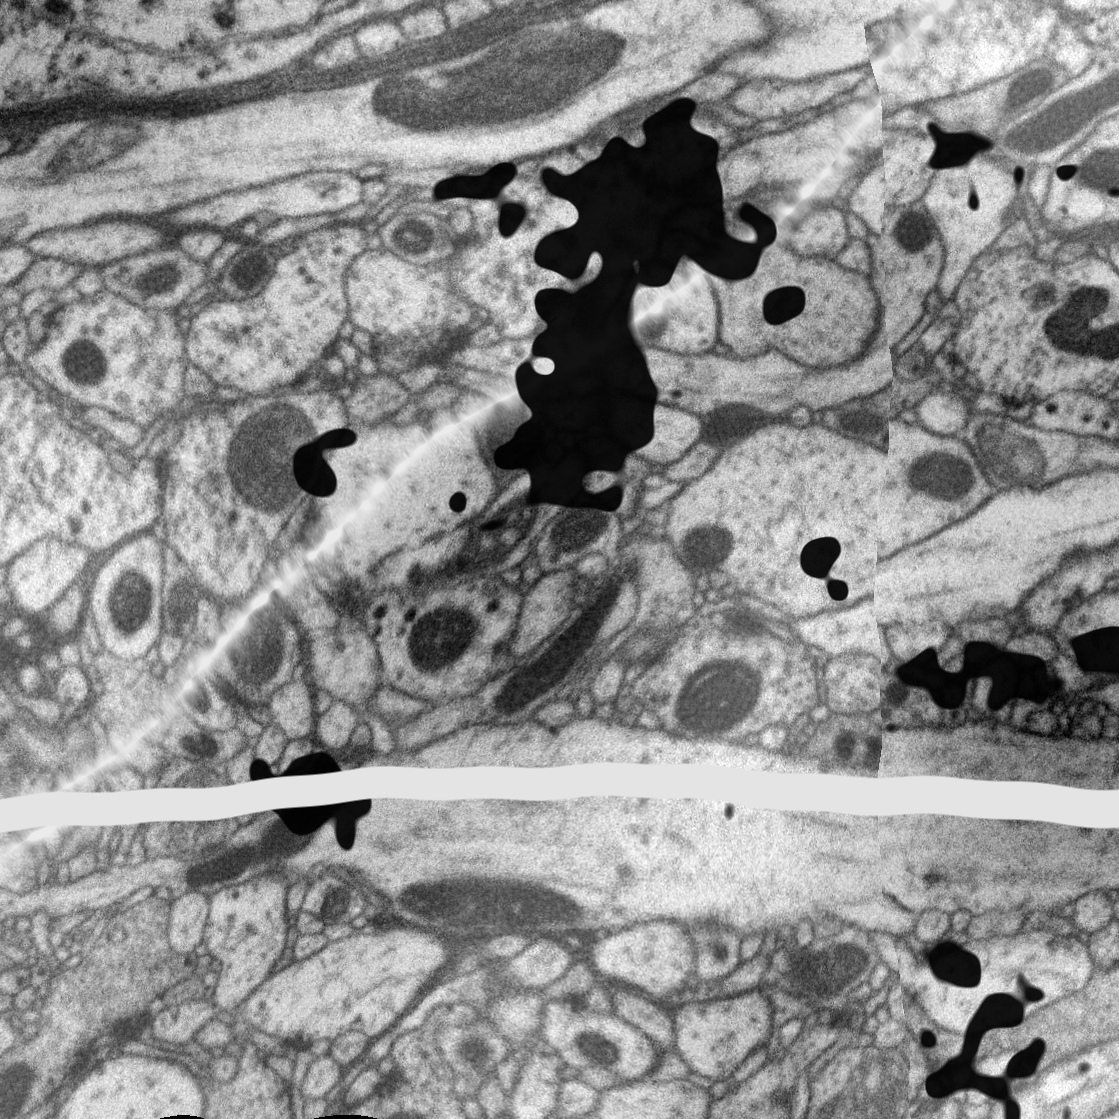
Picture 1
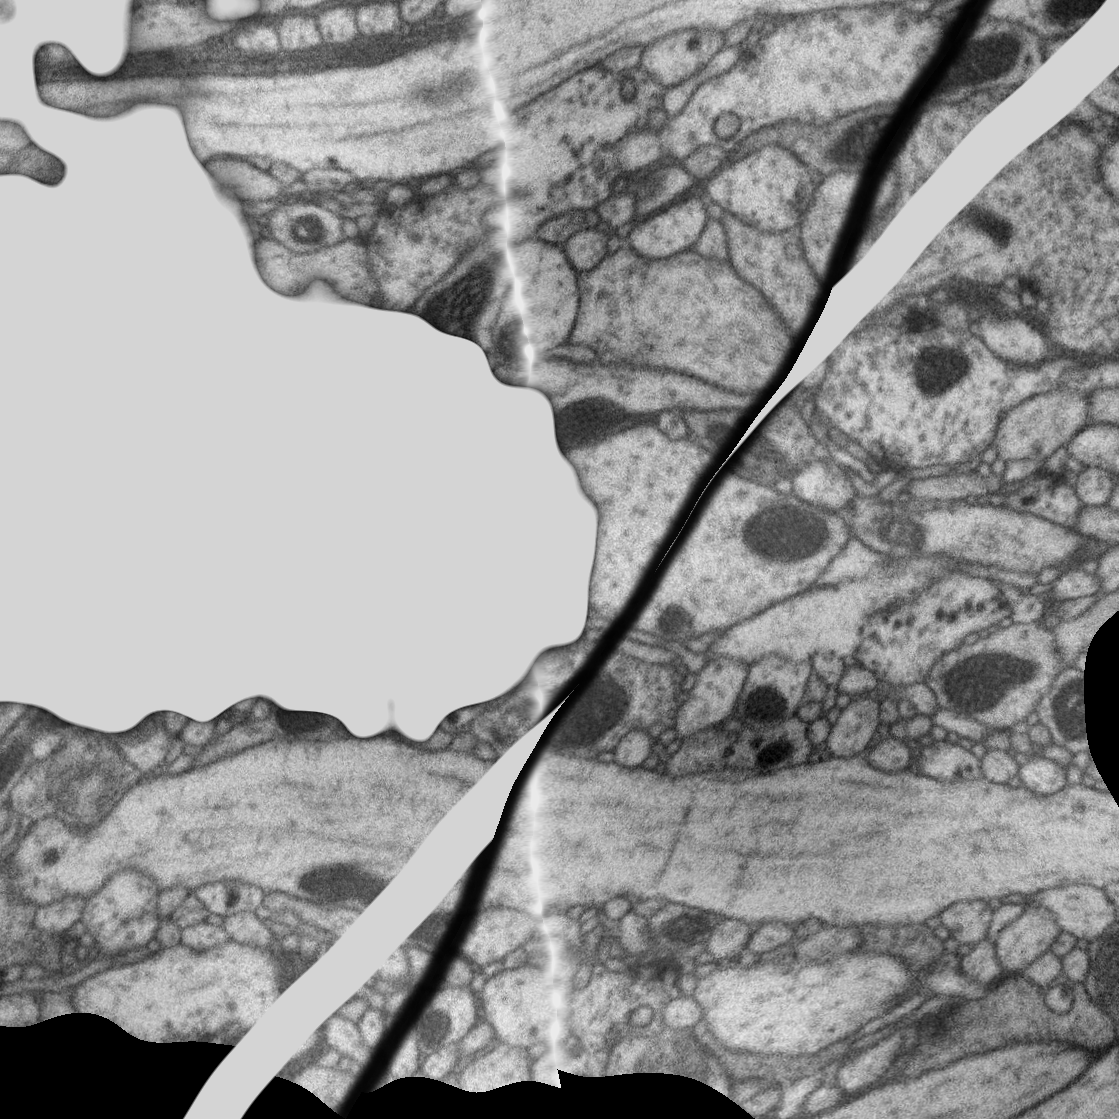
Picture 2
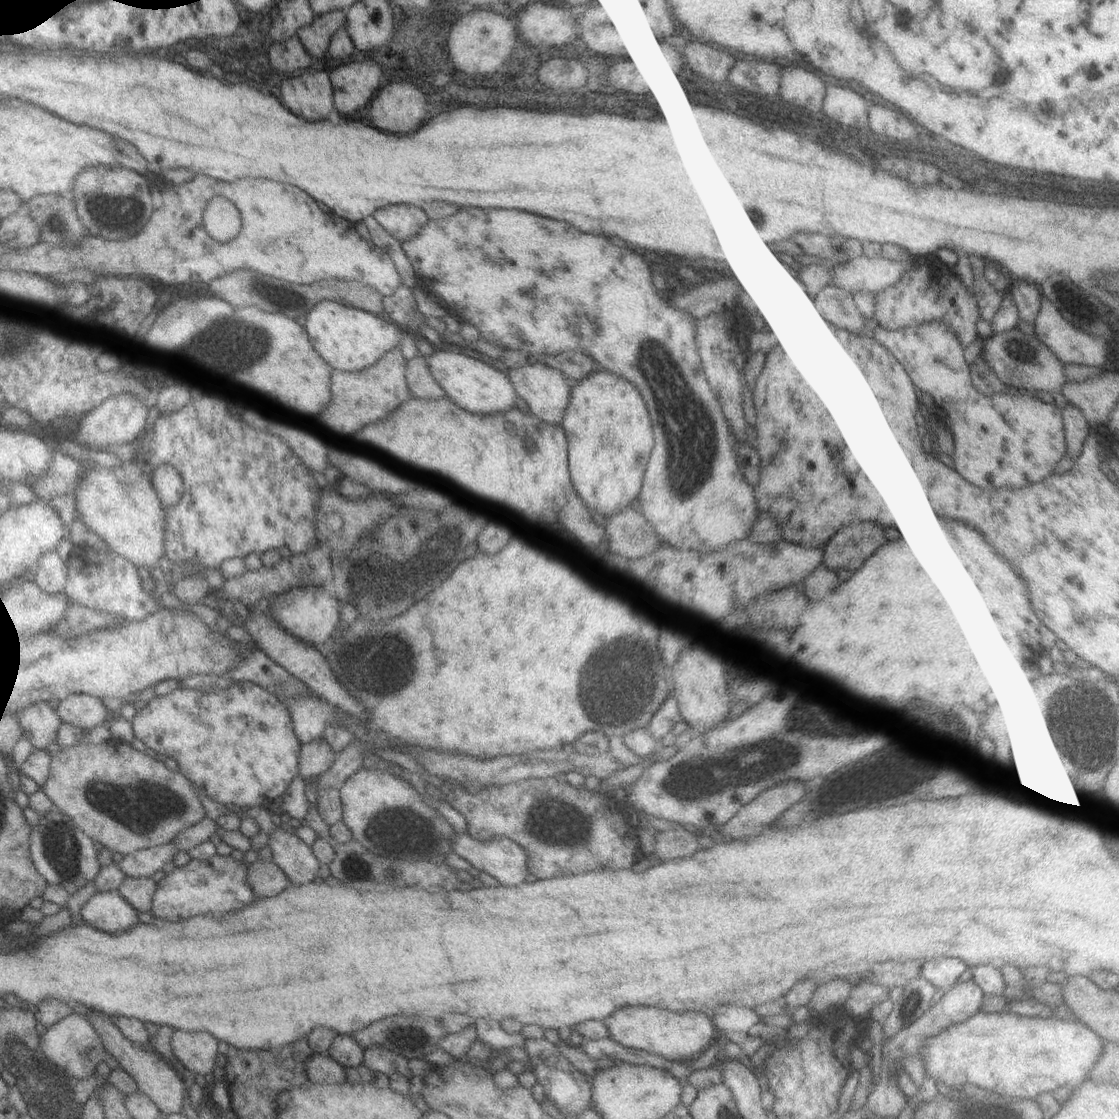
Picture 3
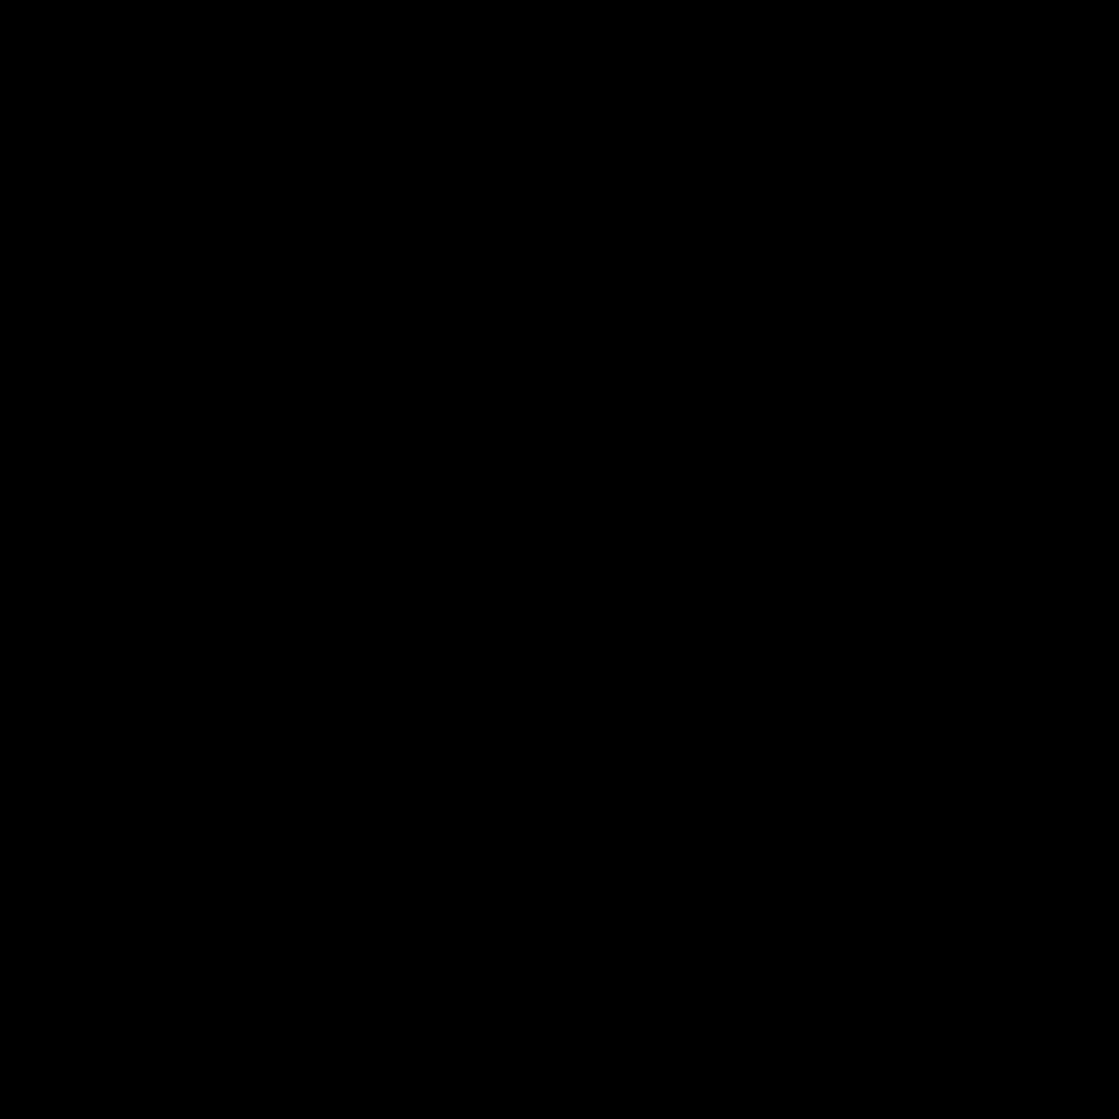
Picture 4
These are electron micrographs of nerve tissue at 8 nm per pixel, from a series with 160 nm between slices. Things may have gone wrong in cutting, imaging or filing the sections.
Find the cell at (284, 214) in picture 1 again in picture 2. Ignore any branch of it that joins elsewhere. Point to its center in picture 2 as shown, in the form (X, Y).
(237, 179)

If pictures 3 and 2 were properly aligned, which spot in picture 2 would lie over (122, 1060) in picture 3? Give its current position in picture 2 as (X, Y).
(1047, 929)

